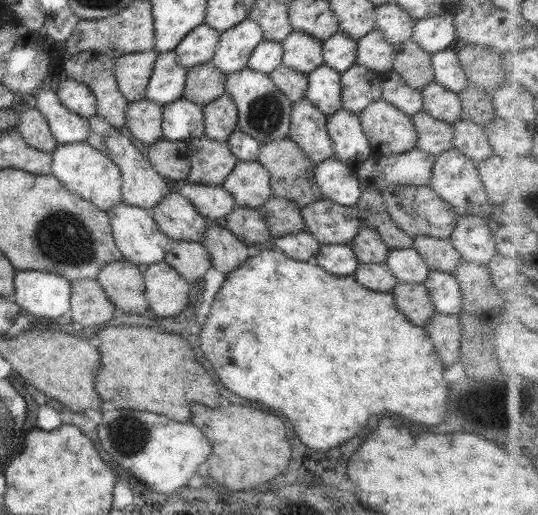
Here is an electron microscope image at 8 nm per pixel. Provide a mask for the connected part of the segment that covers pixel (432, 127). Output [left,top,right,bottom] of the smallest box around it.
[410,111,453,156]

